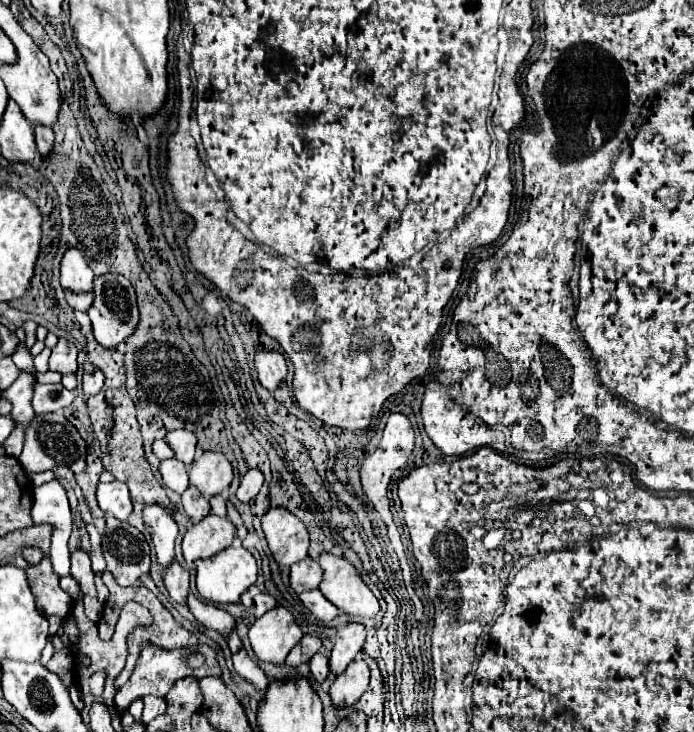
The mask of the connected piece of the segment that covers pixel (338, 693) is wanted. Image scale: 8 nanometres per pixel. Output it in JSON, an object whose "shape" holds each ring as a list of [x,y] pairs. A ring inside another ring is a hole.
{"shape":[[[353,660],[343,674],[335,678],[331,684],[329,696],[335,708],[349,708],[353,706],[361,694],[367,690],[369,684],[369,666],[365,660]]]}

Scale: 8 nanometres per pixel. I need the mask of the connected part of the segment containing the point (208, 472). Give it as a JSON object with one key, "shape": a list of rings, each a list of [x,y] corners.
{"shape":[[[203,452],[189,468],[191,484],[205,496],[217,496],[229,488],[233,470],[229,460],[219,452]]]}

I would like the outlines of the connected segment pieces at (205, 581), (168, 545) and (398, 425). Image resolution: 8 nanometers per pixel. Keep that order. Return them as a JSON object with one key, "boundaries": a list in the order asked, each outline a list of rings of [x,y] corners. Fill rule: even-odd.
{"boundaries":[[[[229,546],[219,554],[195,562],[197,566],[197,590],[209,602],[237,602],[241,592],[245,592],[257,580],[257,564],[249,550],[243,546]]],[[[155,504],[143,510],[143,522],[145,522],[147,532],[153,538],[155,552],[157,552],[157,564],[161,566],[161,570],[165,570],[175,560],[177,524],[161,506],[155,506]]],[[[391,414],[377,450],[369,454],[359,468],[361,482],[371,482],[371,486],[363,486],[363,490],[371,490],[371,494],[375,494],[375,490],[387,490],[393,472],[411,456],[413,442],[415,436],[409,418]]]]}

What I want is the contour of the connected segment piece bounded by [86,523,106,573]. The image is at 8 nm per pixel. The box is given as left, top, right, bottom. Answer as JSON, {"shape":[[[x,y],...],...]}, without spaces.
{"shape":[[[86,523],[86,529],[92,543],[92,552],[90,553],[92,570],[93,572],[103,573],[106,569],[106,561],[101,552],[101,536],[93,524]]]}

